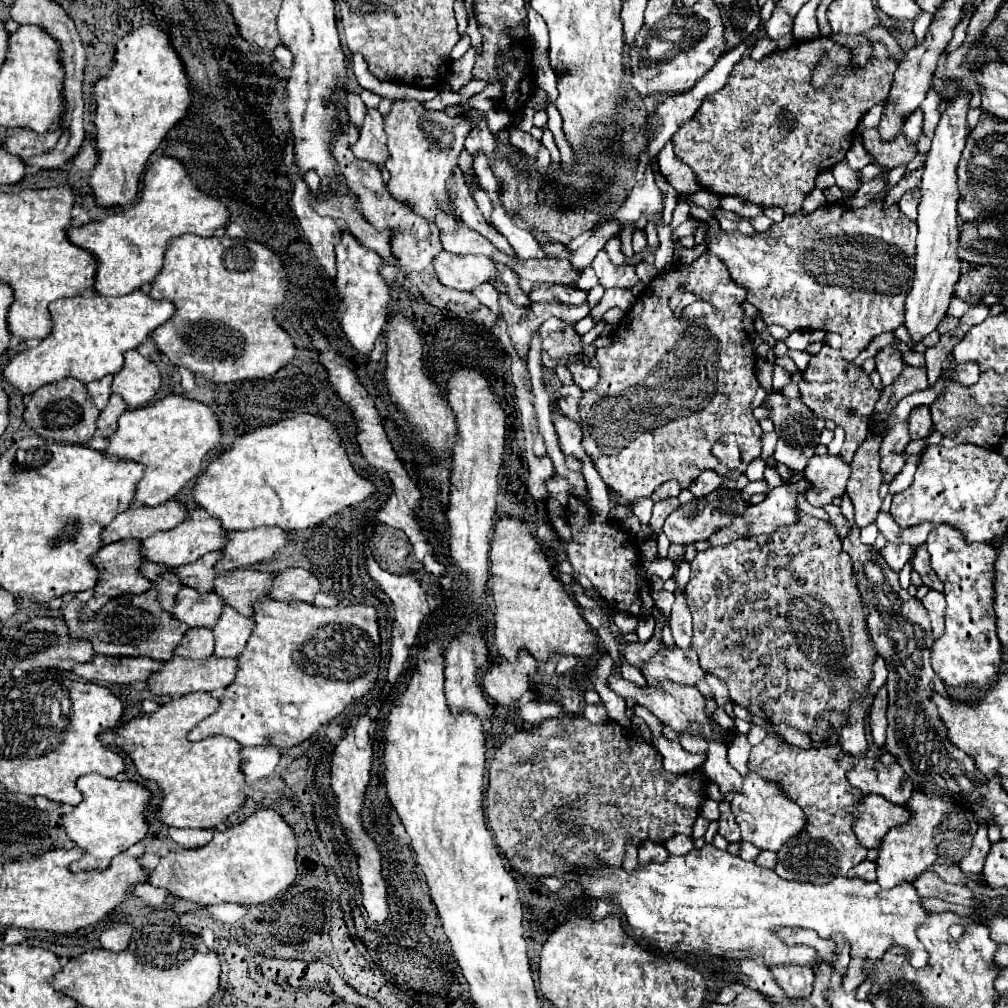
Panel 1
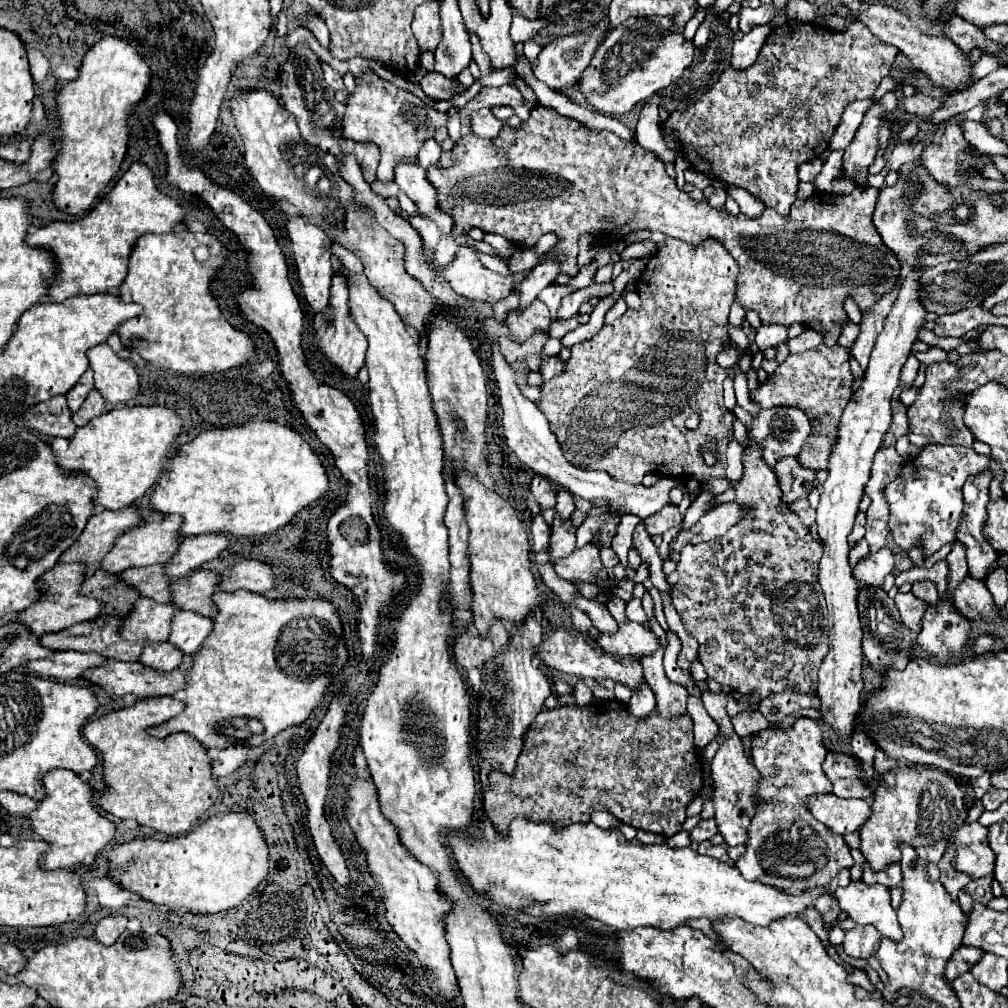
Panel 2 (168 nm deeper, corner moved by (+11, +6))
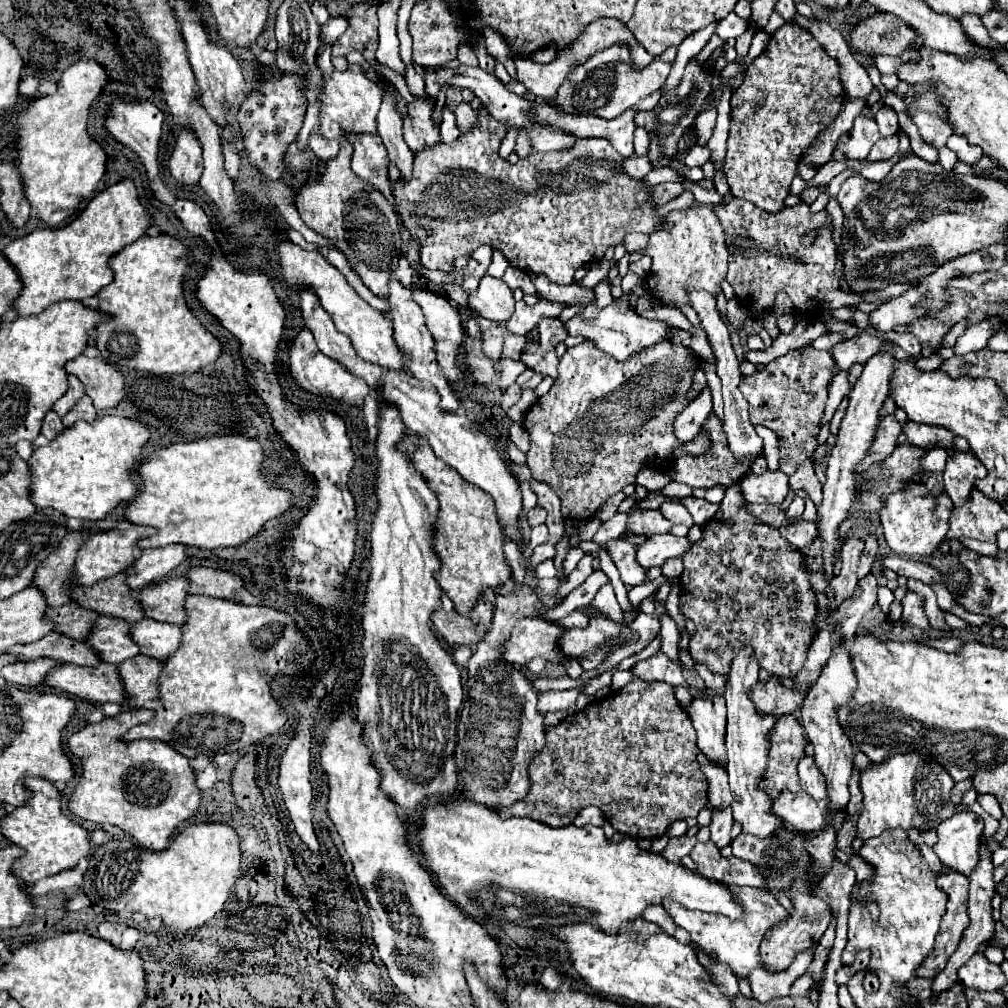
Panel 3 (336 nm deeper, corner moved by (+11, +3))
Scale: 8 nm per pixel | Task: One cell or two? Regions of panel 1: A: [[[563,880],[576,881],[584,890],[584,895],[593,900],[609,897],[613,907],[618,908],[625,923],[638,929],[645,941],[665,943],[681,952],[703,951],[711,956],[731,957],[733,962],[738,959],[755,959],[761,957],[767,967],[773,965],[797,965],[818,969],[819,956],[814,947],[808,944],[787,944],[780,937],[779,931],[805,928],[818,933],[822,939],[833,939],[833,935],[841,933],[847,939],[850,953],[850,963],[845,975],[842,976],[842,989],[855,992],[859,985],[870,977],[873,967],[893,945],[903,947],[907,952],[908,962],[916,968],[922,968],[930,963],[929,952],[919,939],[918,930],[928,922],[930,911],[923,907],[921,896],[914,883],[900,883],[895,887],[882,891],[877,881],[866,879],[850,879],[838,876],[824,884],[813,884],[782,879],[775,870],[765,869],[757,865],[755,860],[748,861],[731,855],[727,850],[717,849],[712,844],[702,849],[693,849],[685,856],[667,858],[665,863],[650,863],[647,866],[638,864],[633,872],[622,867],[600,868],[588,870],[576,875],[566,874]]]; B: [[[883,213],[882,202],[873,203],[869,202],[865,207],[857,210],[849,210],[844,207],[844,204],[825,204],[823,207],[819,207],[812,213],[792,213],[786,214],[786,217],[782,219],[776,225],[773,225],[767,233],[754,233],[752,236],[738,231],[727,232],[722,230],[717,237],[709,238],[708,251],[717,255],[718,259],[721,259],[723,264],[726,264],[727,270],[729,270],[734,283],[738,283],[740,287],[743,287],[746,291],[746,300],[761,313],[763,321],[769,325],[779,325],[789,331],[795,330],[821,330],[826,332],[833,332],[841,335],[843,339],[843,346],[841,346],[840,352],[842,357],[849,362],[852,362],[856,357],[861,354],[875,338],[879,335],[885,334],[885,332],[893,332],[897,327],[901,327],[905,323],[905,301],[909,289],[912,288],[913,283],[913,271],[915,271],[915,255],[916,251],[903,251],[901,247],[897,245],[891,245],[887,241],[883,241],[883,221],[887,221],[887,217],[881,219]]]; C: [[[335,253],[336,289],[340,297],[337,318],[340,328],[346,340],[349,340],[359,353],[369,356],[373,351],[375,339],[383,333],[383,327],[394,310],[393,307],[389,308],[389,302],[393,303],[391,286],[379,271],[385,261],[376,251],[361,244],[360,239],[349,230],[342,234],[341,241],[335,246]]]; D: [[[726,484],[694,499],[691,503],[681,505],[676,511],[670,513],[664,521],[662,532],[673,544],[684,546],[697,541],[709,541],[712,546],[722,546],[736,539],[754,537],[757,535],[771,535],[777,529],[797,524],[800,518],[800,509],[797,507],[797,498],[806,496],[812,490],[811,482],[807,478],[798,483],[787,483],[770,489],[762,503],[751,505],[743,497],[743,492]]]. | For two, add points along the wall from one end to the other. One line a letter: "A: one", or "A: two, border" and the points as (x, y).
A: one
B: one
C: one
D: two, border (749, 503), (742, 514), (707, 539)

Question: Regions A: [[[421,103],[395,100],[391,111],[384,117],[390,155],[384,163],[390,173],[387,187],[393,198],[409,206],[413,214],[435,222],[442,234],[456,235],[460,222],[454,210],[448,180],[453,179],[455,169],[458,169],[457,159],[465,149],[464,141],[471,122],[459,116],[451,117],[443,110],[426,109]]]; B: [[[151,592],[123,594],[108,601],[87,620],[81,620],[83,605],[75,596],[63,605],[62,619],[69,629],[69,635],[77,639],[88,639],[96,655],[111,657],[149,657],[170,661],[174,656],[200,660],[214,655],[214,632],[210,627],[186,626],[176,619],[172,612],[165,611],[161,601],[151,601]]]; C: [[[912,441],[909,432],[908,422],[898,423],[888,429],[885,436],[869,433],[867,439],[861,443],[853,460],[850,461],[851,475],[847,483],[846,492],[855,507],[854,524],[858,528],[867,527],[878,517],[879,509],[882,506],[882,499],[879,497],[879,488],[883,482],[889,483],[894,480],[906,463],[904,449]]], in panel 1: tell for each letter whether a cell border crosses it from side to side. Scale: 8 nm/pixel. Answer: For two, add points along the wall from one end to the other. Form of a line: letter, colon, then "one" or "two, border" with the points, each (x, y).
A: one
B: two, border (190, 628), (178, 643), (173, 653), (174, 655)
C: two, border (884, 436), (879, 449), (879, 466), (883, 474), (883, 481)

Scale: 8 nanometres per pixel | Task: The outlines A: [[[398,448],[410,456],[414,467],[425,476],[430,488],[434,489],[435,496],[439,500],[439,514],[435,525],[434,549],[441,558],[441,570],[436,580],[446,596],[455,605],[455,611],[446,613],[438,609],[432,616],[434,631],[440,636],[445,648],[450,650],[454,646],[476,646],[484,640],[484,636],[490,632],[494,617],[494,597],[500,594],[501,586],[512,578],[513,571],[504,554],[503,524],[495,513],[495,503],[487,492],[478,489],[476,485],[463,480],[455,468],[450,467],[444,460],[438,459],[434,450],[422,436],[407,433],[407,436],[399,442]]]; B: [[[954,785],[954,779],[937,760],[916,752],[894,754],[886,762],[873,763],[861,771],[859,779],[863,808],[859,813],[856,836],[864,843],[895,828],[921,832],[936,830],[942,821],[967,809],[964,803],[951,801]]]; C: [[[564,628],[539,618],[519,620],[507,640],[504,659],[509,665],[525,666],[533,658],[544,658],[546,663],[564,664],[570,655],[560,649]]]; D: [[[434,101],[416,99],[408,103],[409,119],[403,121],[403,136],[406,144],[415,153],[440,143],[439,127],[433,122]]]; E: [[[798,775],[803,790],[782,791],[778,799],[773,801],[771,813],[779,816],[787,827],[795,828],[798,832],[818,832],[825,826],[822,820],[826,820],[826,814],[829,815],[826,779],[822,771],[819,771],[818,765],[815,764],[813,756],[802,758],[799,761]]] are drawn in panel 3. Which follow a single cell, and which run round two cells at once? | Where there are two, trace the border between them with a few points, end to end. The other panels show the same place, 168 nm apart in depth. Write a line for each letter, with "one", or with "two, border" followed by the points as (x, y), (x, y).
A: two, border (492, 599), (489, 596), (483, 595), (468, 616), (457, 613), (455, 610)
B: one
C: one
D: one
E: two, border (803, 789), (815, 799), (827, 800)

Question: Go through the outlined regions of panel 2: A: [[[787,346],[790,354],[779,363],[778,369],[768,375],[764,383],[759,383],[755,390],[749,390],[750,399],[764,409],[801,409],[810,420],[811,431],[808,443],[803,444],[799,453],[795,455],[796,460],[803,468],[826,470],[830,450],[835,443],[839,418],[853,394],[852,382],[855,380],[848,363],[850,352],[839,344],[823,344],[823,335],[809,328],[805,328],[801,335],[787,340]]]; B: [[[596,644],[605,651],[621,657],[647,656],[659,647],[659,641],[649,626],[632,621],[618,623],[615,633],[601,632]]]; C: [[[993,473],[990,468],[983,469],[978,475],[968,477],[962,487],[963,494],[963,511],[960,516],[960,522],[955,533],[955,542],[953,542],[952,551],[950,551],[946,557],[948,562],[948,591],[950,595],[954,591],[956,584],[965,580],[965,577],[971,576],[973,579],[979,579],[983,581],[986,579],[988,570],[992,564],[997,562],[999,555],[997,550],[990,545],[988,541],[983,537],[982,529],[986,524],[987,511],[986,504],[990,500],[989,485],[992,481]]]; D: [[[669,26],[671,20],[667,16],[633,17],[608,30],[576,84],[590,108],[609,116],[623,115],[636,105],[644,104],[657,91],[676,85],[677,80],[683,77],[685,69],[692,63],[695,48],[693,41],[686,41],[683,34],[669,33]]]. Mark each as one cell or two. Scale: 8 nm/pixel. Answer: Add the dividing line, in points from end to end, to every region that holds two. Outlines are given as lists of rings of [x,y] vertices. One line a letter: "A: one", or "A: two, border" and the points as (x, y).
A: two, border (822, 344), (818, 343), (812, 348), (801, 352), (790, 352)
B: one
C: two, border (955, 542), (960, 543), (965, 551), (965, 561), (969, 575)
D: one

